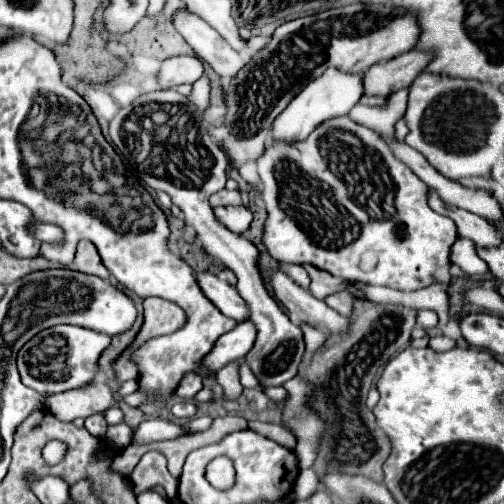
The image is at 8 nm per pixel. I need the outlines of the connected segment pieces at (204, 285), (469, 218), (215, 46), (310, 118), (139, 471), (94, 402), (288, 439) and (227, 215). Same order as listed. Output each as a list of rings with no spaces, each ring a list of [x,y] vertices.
[[[197,272],[197,284],[201,288],[201,292],[229,318],[233,318],[235,322],[245,320],[247,314],[247,304],[245,300],[239,296],[237,288],[233,288],[231,284],[227,284],[225,280],[219,280],[215,274],[211,272]]]
[[[429,190],[429,206],[443,216],[449,216],[455,226],[459,236],[465,236],[475,242],[475,246],[499,246],[501,244],[501,232],[495,230],[485,218],[463,210],[463,208],[453,208],[451,204],[445,204],[437,192]]]
[[[179,12],[175,18],[175,28],[195,50],[195,54],[219,76],[235,78],[237,72],[245,66],[241,56],[219,36],[219,32],[193,12]]]
[[[329,68],[329,72],[323,72],[317,80],[309,82],[291,102],[289,106],[277,116],[273,124],[273,138],[285,140],[285,142],[295,142],[295,140],[305,140],[317,124],[325,122],[327,118],[347,114],[363,96],[363,84],[361,84],[361,74],[351,74],[351,72],[341,72],[339,68]]]
[[[147,452],[141,458],[141,462],[137,464],[137,468],[133,470],[133,474],[129,478],[129,486],[135,494],[139,494],[143,490],[151,490],[157,484],[161,484],[165,488],[169,500],[173,500],[177,496],[179,482],[169,474],[165,456],[161,452]]]
[[[93,382],[87,388],[63,392],[45,400],[45,408],[63,422],[86,419],[115,406],[117,402],[113,398],[113,392],[105,382]]]
[[[251,422],[249,428],[251,428],[251,430],[257,430],[259,434],[267,436],[269,440],[275,440],[277,444],[283,444],[283,446],[289,448],[289,450],[293,450],[293,448],[297,446],[297,444],[295,444],[295,438],[293,438],[289,432],[285,432],[285,428],[281,428],[281,426],[265,424],[265,422]]]
[[[239,204],[239,206],[223,206],[223,208],[213,208],[215,216],[235,234],[245,232],[251,226],[253,220],[253,212],[249,210],[249,206]]]

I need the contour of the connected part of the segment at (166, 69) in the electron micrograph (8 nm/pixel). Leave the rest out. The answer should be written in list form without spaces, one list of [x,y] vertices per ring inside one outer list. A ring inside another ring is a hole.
[[[175,56],[163,62],[159,84],[171,88],[175,84],[193,84],[203,76],[203,62],[197,56]]]

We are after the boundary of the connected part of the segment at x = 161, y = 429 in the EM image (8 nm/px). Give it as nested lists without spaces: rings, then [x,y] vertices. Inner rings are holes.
[[[153,418],[153,420],[145,420],[139,424],[137,432],[133,434],[133,442],[155,442],[155,440],[173,440],[179,436],[187,436],[189,430],[181,424],[175,424],[171,420],[163,420],[163,418]]]

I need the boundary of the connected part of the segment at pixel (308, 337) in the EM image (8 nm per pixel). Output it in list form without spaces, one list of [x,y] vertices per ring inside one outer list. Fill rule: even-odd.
[[[301,324],[301,328],[303,328],[303,336],[305,336],[307,350],[317,350],[325,342],[325,338],[327,338],[327,334],[323,330],[313,328],[309,324]]]

